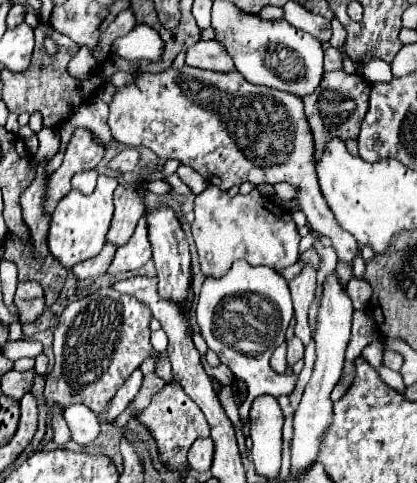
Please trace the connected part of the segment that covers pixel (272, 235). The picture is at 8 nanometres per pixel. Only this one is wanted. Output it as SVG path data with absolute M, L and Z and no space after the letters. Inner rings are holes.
M208 185L204 193L196 195L194 213L196 219L192 223L192 237L198 249L200 269L206 277L224 275L238 259L246 259L250 265L266 265L274 271L290 267L298 261L300 235L290 213L272 213L266 205L266 199L260 197L256 189L248 195L230 197L218 187Z

